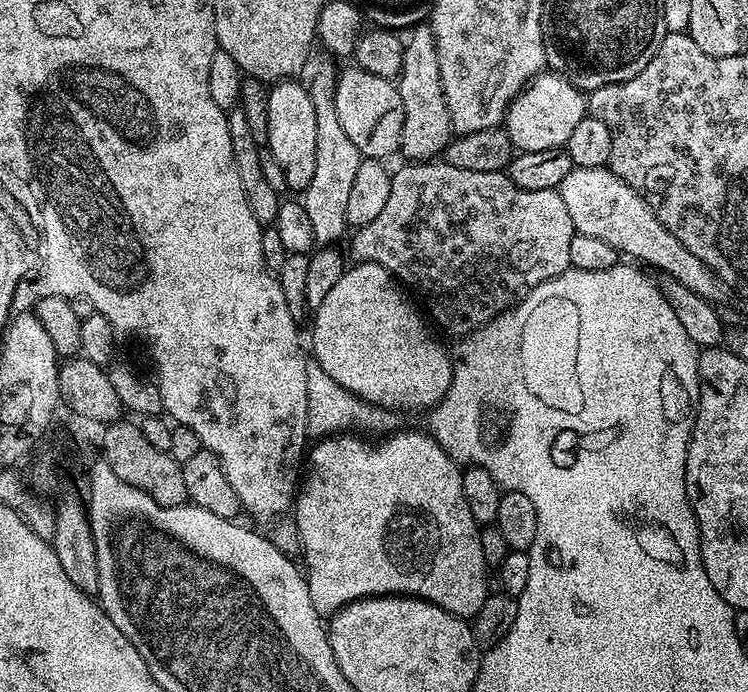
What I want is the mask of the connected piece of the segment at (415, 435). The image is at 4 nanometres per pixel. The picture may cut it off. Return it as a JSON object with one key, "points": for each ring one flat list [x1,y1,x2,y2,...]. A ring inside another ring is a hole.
{"points":[[393,431,387,438,381,439,384,440,381,444,359,440,358,437,352,436,353,434,333,434,327,438,317,439,316,445,313,443,307,453,306,471,303,473,302,483,294,501,294,513,296,512,296,532,300,535,300,548,304,551,303,567,306,569,310,602,314,602,314,610,318,610,322,618,331,617,356,600,378,596,410,596,436,604,455,616,471,618,478,614,478,610,482,610,482,602,486,602,490,595,487,576,489,573,482,558,481,525,476,523,474,514,470,514,470,506,466,506,466,494,462,494,461,465,452,460,450,454,446,454,446,450,442,450,439,442,427,431,400,431]]}

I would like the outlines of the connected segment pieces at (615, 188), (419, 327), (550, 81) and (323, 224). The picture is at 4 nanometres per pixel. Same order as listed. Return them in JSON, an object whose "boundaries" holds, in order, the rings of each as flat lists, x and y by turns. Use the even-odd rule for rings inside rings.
{"boundaries":[[[573,166,566,178,562,179,558,190,577,232,604,239,620,252,621,257,631,258,649,269,657,268,660,274,674,278,674,282,682,282,686,290,694,290,698,298,706,298,717,306,727,302,730,295,728,284,722,282,722,278,718,278,710,266,690,254,690,250,686,250,686,246,682,246,682,242,678,242,678,238,674,238,674,234,670,234,662,222,658,222,658,214,654,214,654,210,650,210,642,197,626,186,626,182,622,182,622,178,614,175,611,168]],[[356,262,351,266,345,267,341,278,331,287,330,292,326,294,326,298,322,300,322,304,314,309,313,316,316,317,312,320,312,348,310,344,310,352,314,357,315,363,320,364,322,370,326,370,326,374,330,374,330,378,334,378,334,382,338,382,338,386,350,390,353,396,363,403,375,404,378,408,386,408,389,410,397,410,396,408,425,408,425,410,431,410,435,408,437,402,444,397,446,390,450,386,450,382,452,381,453,357,450,355,449,349,447,352,447,350,432,337,431,330,424,325,425,317,422,315,421,309,419,307,416,309,415,306,408,301,407,294,409,295,398,283,396,277,391,276,382,266]],[[545,70,528,81,524,89,508,103,502,124,508,137,512,139,513,149,521,152,563,149,570,133,578,127,578,122,582,122,587,111,585,93,575,88,564,76]],[[324,68,310,83,314,119,318,122,318,166,314,166,314,178,310,178,310,186,304,188,302,203,313,226,316,244,320,246,335,245,338,242,335,240,342,239,344,231,345,236,349,231,346,205,350,202,350,189,362,159,358,146,350,142,346,130,342,130,338,123,338,113,334,110,336,78,335,71]]]}

